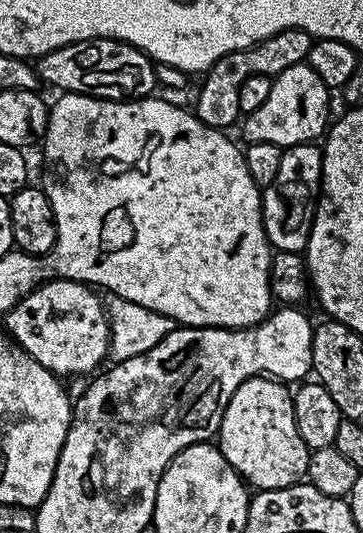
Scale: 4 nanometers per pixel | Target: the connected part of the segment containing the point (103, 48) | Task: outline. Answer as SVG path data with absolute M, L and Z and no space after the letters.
M93 37L56 47L56 51L48 51L43 57L37 58L36 68L38 80L43 86L51 85L62 93L83 93L105 101L139 101L141 97L151 96L158 85L158 71L150 54L137 49L131 42L117 41L114 37Z

